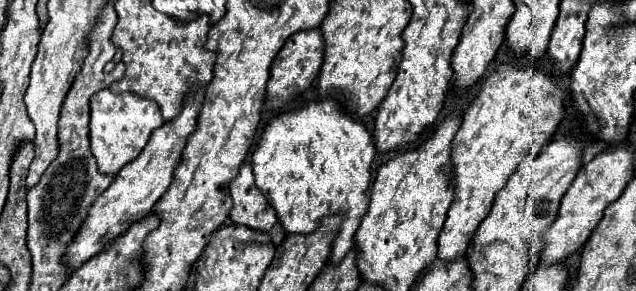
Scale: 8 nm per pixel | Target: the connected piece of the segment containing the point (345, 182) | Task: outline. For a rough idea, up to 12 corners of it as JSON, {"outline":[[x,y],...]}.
{"outline":[[333,99],[269,121],[255,185],[285,235],[343,215],[353,249],[375,145]]}

